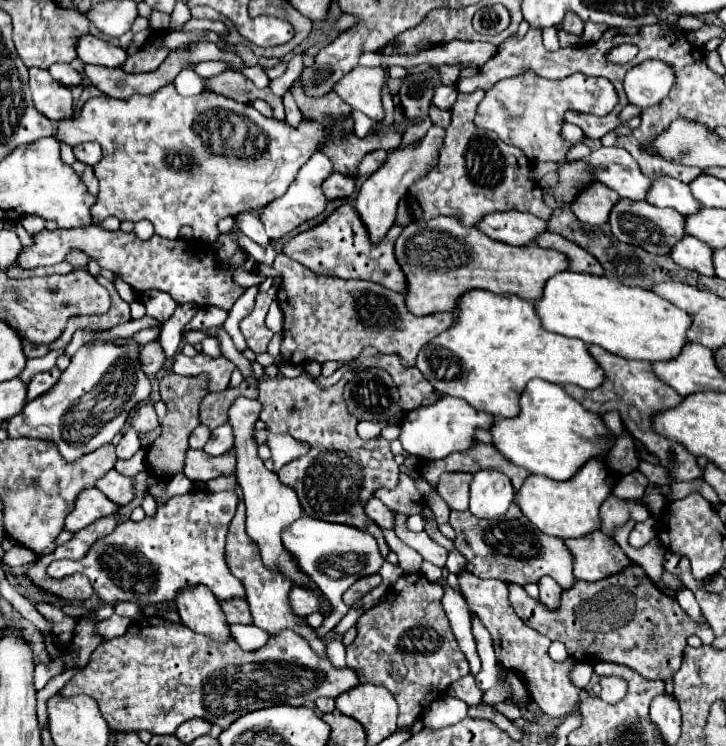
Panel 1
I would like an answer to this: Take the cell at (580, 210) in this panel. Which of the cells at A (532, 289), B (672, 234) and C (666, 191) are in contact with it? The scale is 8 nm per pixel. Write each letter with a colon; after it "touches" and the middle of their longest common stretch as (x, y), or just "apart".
A: apart
B: touches (610, 211)
C: apart

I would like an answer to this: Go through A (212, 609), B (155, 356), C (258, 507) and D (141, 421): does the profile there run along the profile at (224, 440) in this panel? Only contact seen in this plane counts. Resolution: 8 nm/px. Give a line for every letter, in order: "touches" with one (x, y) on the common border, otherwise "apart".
A: apart
B: apart
C: touches (232, 432)
D: apart

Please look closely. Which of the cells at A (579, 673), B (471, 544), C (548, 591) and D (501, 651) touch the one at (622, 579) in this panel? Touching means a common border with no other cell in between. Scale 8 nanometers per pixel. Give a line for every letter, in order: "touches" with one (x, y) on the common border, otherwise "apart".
A: touches (585, 662)
B: touches (516, 584)
C: touches (547, 606)
D: touches (523, 620)

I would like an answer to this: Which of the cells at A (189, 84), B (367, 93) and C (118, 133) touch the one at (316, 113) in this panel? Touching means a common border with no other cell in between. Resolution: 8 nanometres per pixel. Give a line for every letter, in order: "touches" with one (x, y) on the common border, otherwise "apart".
A: apart
B: touches (342, 99)
C: touches (317, 121)

